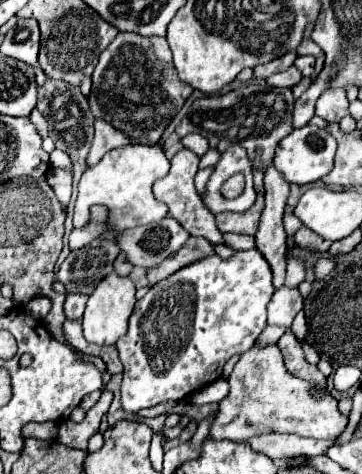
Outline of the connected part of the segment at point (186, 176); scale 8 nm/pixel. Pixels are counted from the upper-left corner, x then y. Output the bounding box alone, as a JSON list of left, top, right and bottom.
[154,149,222,245]

